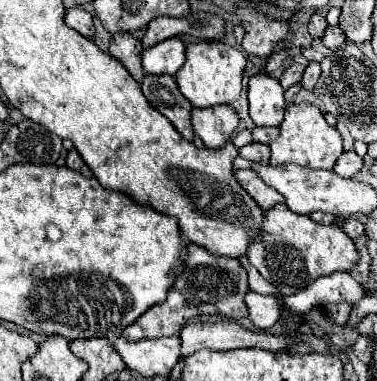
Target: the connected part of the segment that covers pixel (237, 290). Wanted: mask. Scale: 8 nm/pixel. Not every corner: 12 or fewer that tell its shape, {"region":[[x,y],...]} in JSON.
{"region":[[187,244],[167,300],[141,314],[129,340],[177,336],[189,318],[247,316],[239,260]]}

